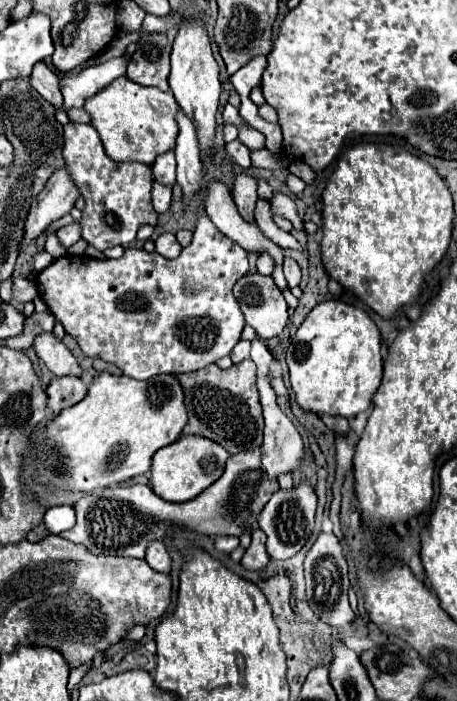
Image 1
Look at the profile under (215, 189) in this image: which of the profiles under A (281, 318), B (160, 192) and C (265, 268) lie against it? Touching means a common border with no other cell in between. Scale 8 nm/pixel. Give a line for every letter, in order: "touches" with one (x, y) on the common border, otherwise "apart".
A: touches (275, 283)
B: apart
C: touches (273, 259)

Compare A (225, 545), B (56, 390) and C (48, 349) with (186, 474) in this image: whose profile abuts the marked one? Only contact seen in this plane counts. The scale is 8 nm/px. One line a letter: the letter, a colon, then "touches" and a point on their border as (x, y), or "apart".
A: apart
B: apart
C: apart

